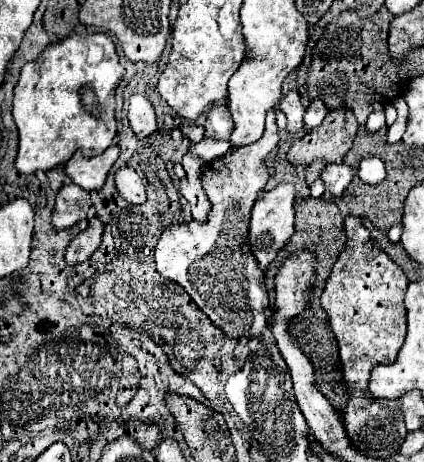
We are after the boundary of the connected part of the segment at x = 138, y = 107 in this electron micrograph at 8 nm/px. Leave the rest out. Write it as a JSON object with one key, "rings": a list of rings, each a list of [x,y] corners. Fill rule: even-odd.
{"rings":[[[144,95],[130,97],[128,121],[130,121],[130,127],[138,139],[144,139],[156,131],[156,115],[154,115],[150,101]]]}

